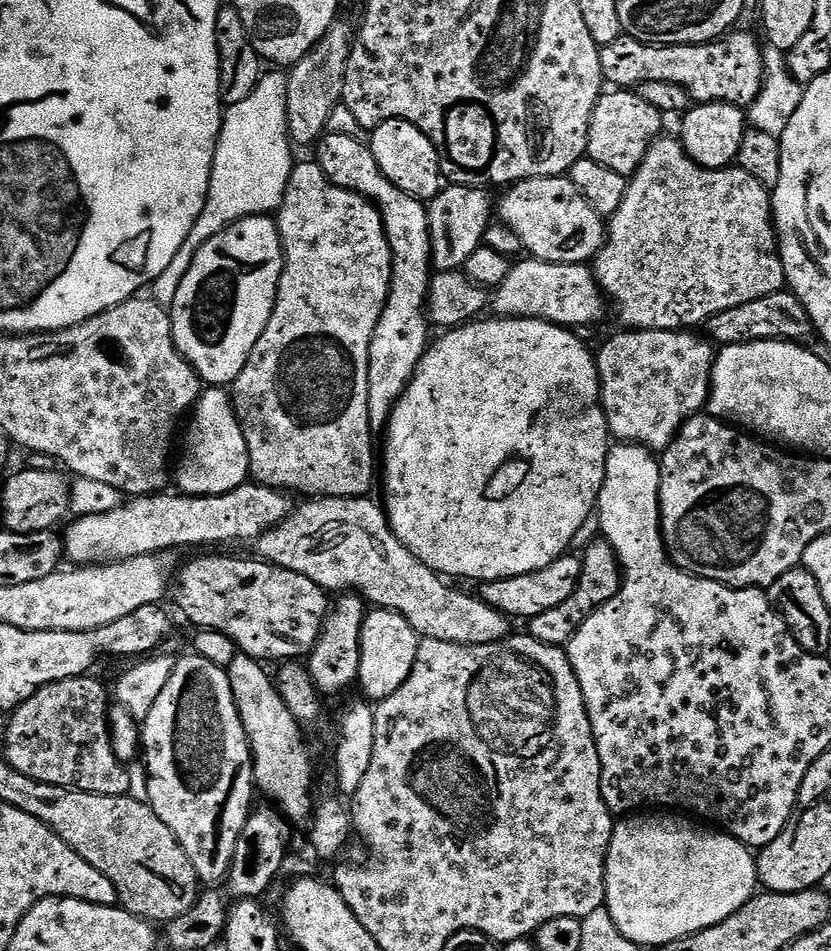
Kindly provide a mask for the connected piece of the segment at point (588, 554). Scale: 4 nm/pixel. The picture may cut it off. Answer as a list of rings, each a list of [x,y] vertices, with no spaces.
[[[600,538],[597,541],[597,544],[590,545],[585,552],[582,552],[584,569],[580,575],[580,584],[574,590],[574,594],[570,594],[570,598],[566,598],[562,606],[554,606],[554,610],[546,610],[546,614],[538,614],[533,620],[527,621],[527,635],[543,644],[567,645],[580,623],[620,589],[622,569],[618,563],[617,553],[615,551],[612,553],[612,548],[608,545],[611,543],[607,539]]]

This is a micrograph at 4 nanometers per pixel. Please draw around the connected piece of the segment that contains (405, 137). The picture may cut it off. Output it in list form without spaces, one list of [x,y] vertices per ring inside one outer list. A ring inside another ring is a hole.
[[[387,120],[371,129],[370,147],[382,174],[398,190],[415,196],[418,200],[430,202],[441,190],[440,152],[418,126],[405,120]]]

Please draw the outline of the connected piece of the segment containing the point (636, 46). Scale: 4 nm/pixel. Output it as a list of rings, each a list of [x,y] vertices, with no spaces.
[[[733,31],[710,44],[643,44],[631,36],[621,35],[621,40],[600,48],[600,66],[605,81],[620,90],[632,90],[646,82],[670,82],[673,89],[685,88],[696,104],[751,105],[759,94],[766,76],[766,60],[760,57],[760,44],[748,32]]]

